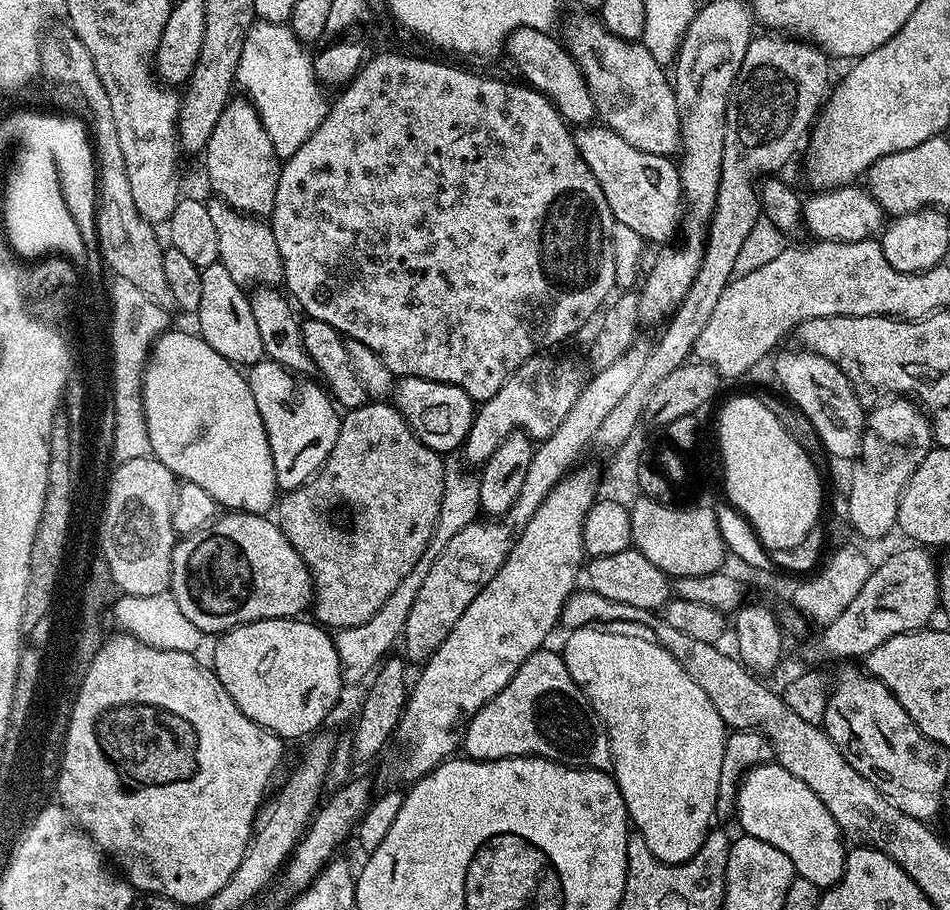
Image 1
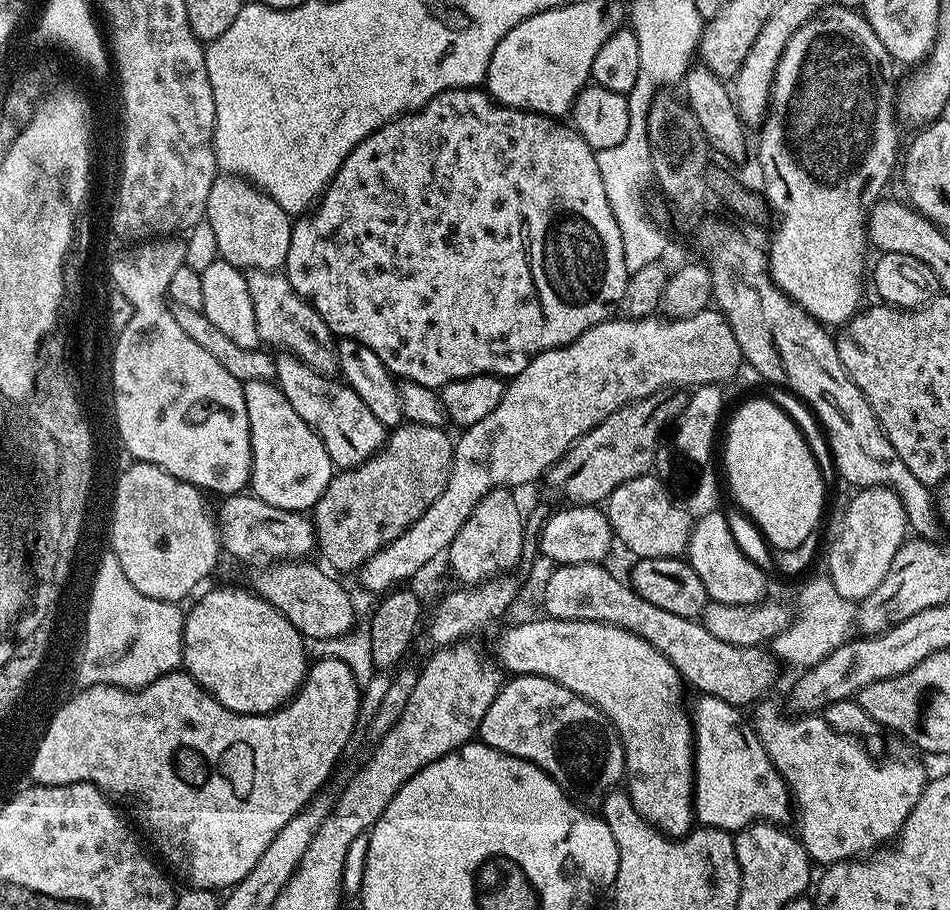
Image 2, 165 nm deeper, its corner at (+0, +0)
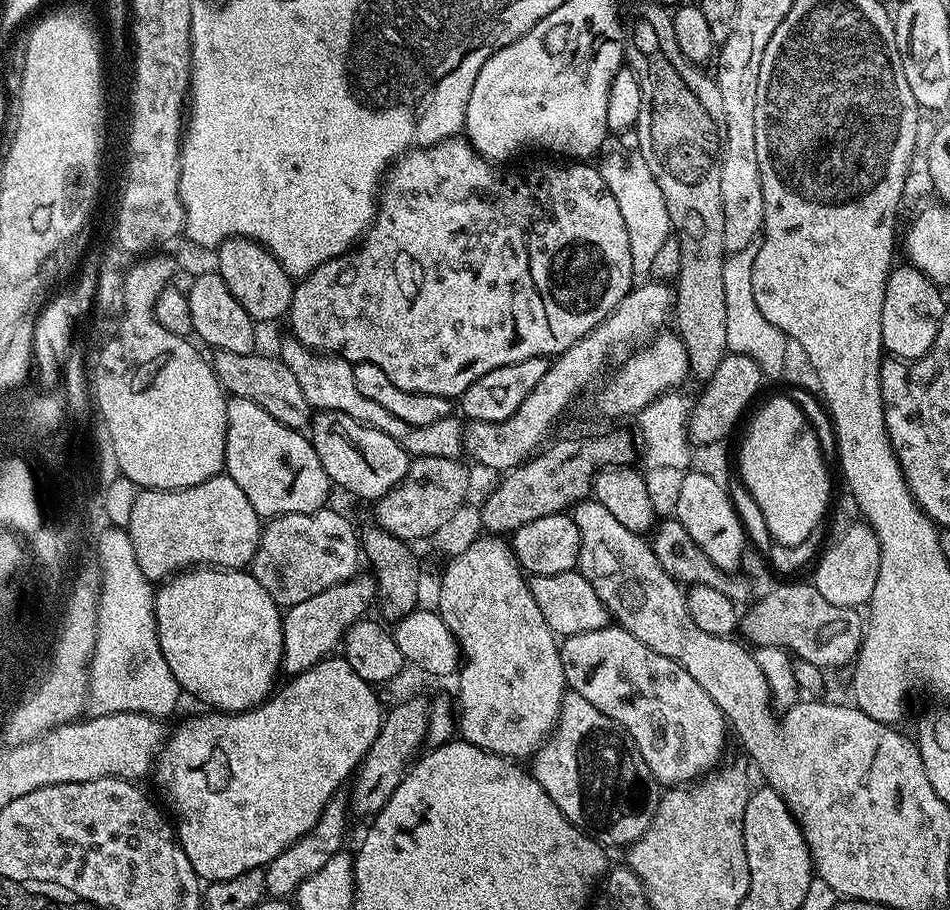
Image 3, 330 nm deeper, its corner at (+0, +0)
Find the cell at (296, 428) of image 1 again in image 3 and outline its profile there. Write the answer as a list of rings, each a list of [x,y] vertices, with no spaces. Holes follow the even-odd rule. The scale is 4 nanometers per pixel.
[[[231,397],[228,401],[228,409],[226,410],[226,450],[224,451],[224,472],[230,478],[234,478],[234,482],[238,482],[238,487],[242,489],[242,494],[246,494],[246,498],[250,498],[250,506],[254,506],[254,510],[261,518],[275,518],[277,516],[285,516],[286,514],[294,514],[295,512],[317,512],[319,508],[325,507],[328,501],[328,488],[330,489],[330,481],[326,470],[322,470],[322,462],[318,462],[318,454],[314,450],[311,439],[303,431],[291,428],[290,426],[282,426],[282,422],[278,422],[278,418],[270,418],[270,414],[266,414],[266,410],[262,410],[262,406],[258,406],[254,402],[250,402],[250,398]]]

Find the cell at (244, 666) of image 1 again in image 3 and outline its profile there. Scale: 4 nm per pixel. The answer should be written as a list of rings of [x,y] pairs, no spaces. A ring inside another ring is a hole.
[[[196,566],[165,579],[155,589],[154,601],[156,633],[158,646],[162,646],[162,658],[166,658],[170,674],[174,674],[187,695],[189,692],[202,703],[208,704],[204,706],[222,712],[246,712],[269,699],[270,693],[277,687],[276,675],[281,675],[284,662],[284,617],[281,605],[276,604],[270,594],[266,594],[251,571]]]

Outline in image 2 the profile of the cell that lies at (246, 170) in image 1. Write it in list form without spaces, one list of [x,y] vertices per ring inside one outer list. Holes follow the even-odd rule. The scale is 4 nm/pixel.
[[[231,174],[217,175],[204,214],[210,230],[214,230],[214,238],[218,238],[219,259],[241,270],[257,272],[274,272],[287,265],[293,217],[251,180]]]

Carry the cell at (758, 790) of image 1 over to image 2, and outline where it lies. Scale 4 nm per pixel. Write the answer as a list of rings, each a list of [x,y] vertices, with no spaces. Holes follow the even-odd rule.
[[[701,695],[700,701],[696,704],[696,709],[693,707],[690,712],[690,719],[694,725],[694,816],[703,827],[706,828],[722,828],[726,832],[733,834],[740,831],[742,828],[748,828],[752,824],[759,824],[761,822],[771,822],[777,826],[783,825],[783,820],[788,820],[794,816],[794,801],[792,798],[789,786],[778,773],[776,768],[770,762],[770,758],[766,754],[766,750],[762,746],[762,742],[758,738],[756,729],[752,727],[751,723],[746,719],[739,707],[730,702],[722,702],[722,698],[714,698],[713,696]]]

